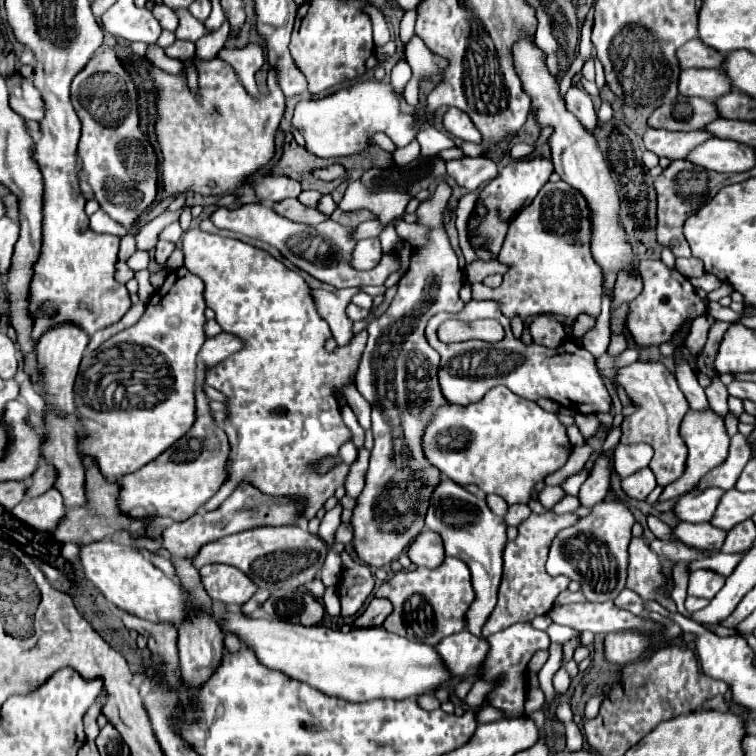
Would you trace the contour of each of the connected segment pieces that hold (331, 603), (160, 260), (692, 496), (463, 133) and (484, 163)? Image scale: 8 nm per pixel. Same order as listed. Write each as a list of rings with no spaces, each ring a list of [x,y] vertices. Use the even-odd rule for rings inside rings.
[[[336,586],[326,588],[323,596],[323,603],[329,616],[337,617],[340,614],[341,607]]]
[[[164,240],[158,242],[158,246],[156,246],[156,264],[158,264],[160,268],[166,266],[166,260],[168,260],[168,256],[172,254],[172,250],[174,250],[174,244],[164,242]]]
[[[722,488],[688,492],[686,496],[680,496],[676,504],[676,516],[684,522],[710,522],[722,496],[724,496]]]
[[[450,108],[444,114],[444,126],[452,136],[458,136],[467,142],[482,143],[482,136],[470,117],[458,108]]]
[[[484,156],[448,160],[446,170],[448,170],[448,176],[454,178],[456,184],[466,190],[476,190],[480,184],[484,184],[490,178],[496,178],[498,174],[496,164]]]

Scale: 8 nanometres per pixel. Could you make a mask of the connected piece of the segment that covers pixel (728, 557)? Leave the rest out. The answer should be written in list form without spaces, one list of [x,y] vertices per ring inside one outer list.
[[[714,554],[710,558],[698,558],[698,560],[692,560],[690,562],[690,568],[692,570],[698,570],[698,568],[710,568],[714,572],[720,572],[722,576],[730,576],[730,572],[734,570],[734,566],[740,562],[742,555],[740,554]]]

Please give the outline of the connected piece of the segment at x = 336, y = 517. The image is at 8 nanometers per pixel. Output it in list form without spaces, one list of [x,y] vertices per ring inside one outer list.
[[[336,504],[336,508],[328,510],[320,522],[320,530],[318,536],[328,544],[328,548],[334,548],[334,534],[340,526],[340,514],[342,514],[342,506]]]

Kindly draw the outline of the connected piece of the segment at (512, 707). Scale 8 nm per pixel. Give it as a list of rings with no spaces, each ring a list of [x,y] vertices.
[[[518,622],[494,636],[488,636],[486,640],[490,644],[490,652],[484,660],[484,670],[486,670],[484,680],[492,680],[502,674],[500,686],[488,694],[488,704],[504,710],[508,716],[522,716],[524,714],[524,694],[526,694],[526,666],[536,650],[550,646],[550,638],[546,632],[536,630],[530,622]]]

